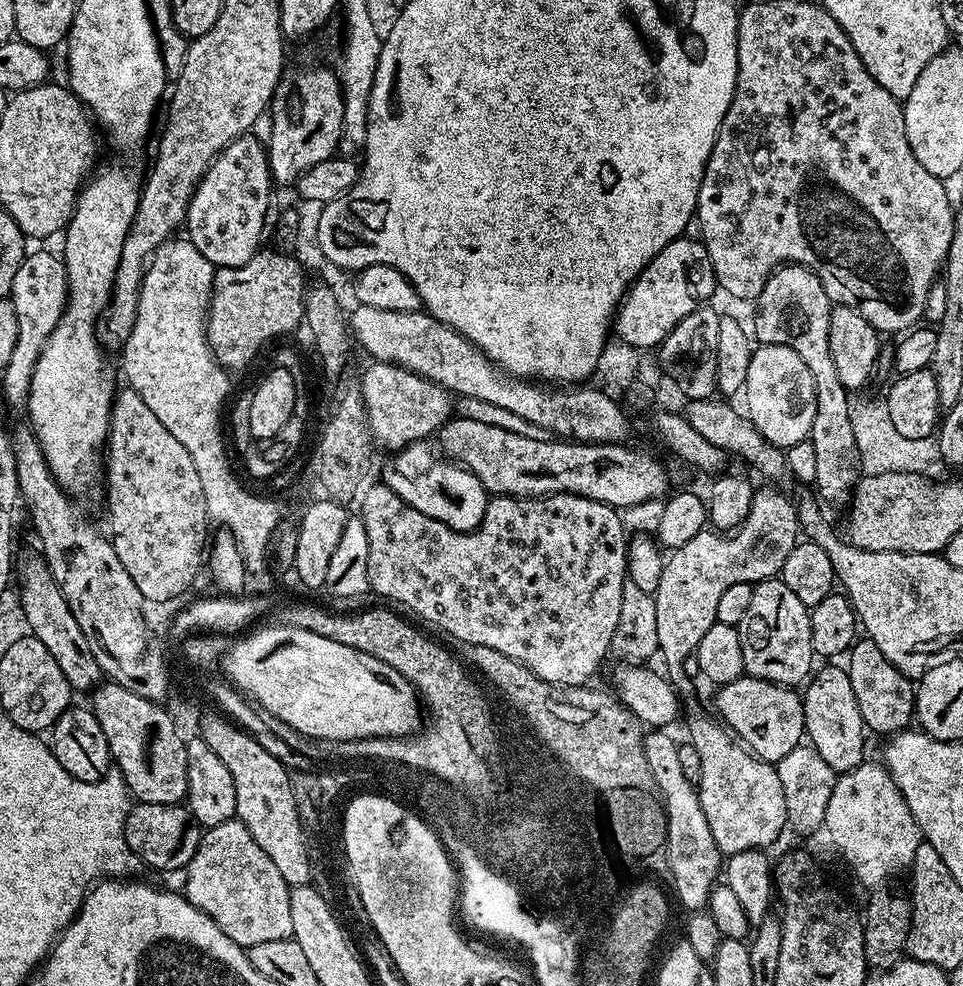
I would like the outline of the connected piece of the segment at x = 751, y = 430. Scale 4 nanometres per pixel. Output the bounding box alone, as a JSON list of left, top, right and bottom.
[682,398,790,482]

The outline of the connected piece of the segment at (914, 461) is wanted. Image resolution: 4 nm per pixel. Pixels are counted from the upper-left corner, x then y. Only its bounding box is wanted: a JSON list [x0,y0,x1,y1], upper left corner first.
[852,400,940,475]

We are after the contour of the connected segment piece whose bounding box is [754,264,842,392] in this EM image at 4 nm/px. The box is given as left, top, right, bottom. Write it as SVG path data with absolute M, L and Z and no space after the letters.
M783 264L776 269L754 304L757 308L755 339L760 344L790 346L790 350L810 366L814 382L820 380L820 388L824 388L824 392L836 392L836 388L842 387L842 382L836 384L838 369L830 354L830 314L833 307L818 274L801 264Z

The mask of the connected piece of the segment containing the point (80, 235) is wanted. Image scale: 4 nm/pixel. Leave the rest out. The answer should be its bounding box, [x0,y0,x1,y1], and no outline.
[26,168,142,498]

